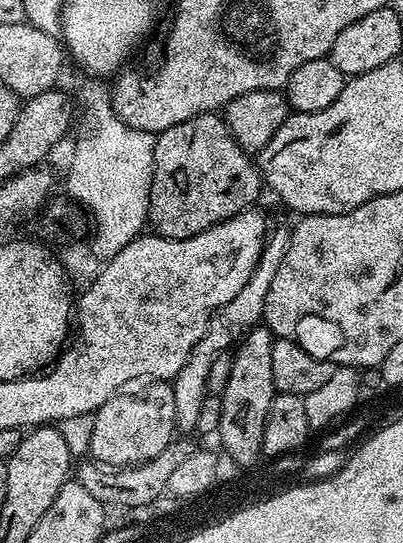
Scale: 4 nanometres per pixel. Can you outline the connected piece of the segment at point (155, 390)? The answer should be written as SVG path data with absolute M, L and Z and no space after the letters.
M154 379L138 388L142 387L135 393L123 391L116 394L93 414L89 453L93 460L113 465L143 465L159 457L175 439L178 408L173 384Z

